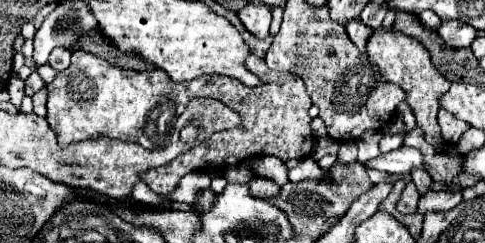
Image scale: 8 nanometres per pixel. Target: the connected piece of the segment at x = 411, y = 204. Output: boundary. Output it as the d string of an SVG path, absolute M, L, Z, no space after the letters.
M414 182L406 184L406 188L404 188L404 192L402 192L400 200L396 202L396 210L398 210L398 212L402 212L402 214L414 214L414 212L416 212L418 198L420 198L420 194L418 194L418 190L416 190Z

